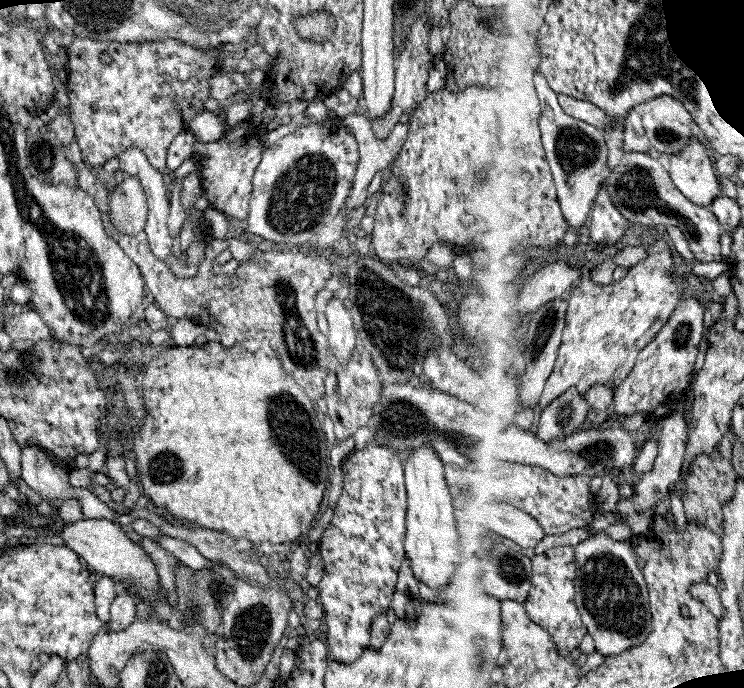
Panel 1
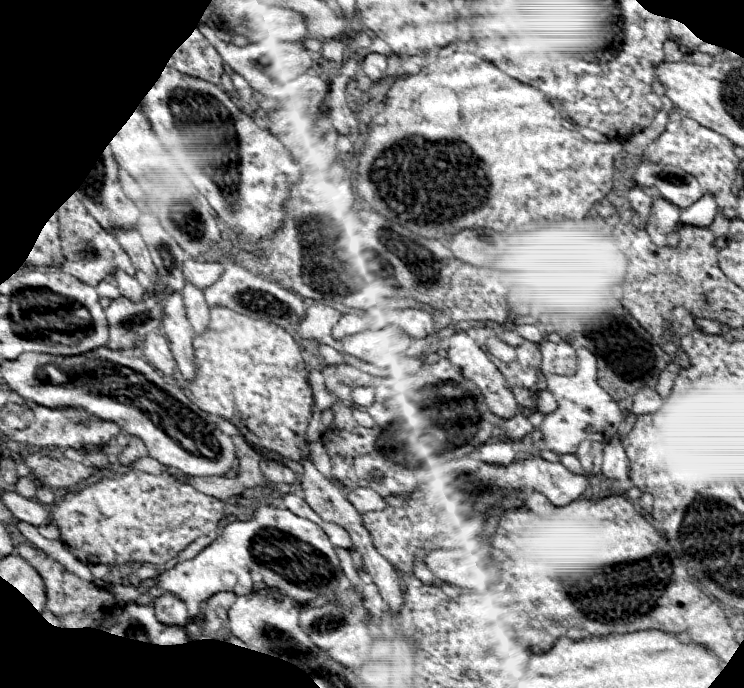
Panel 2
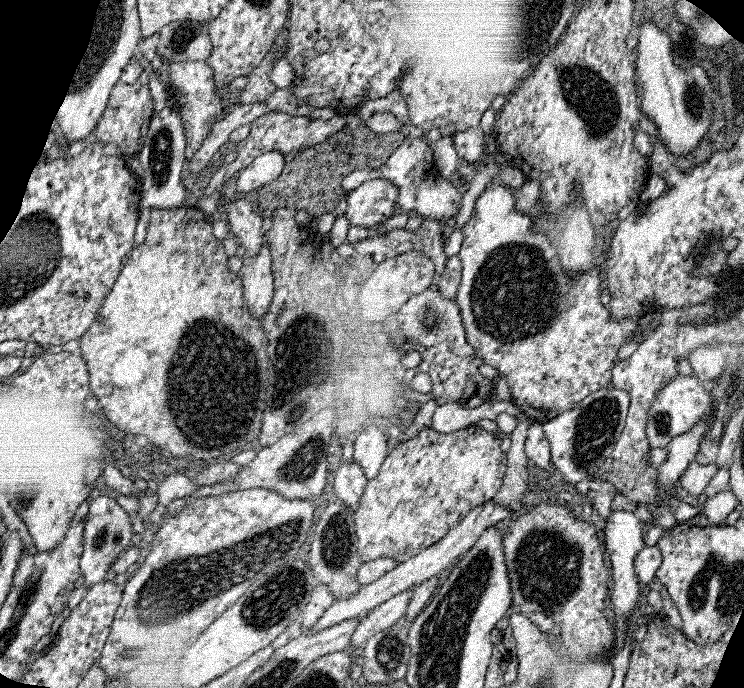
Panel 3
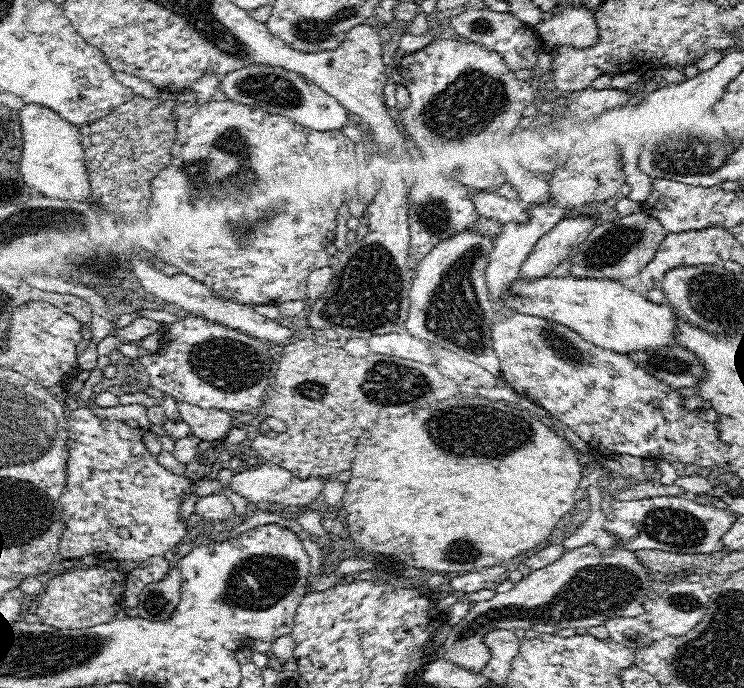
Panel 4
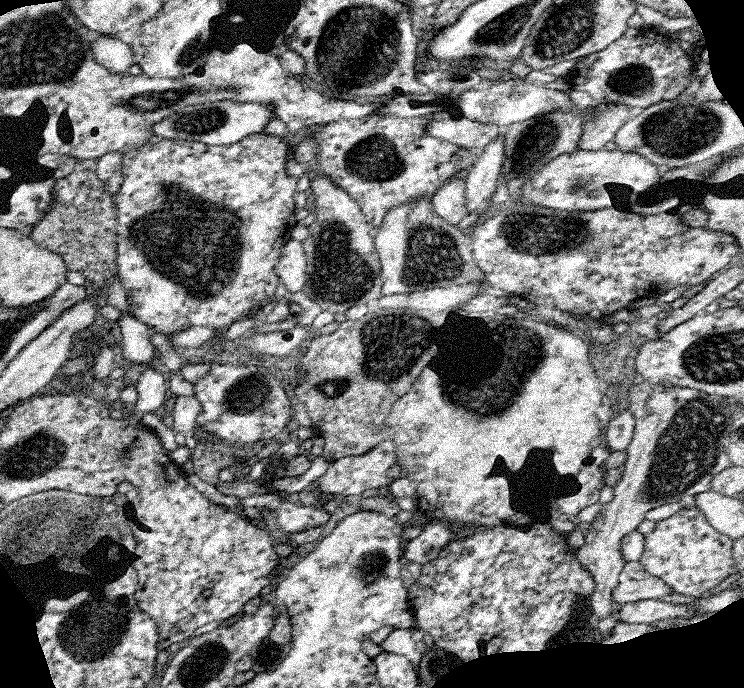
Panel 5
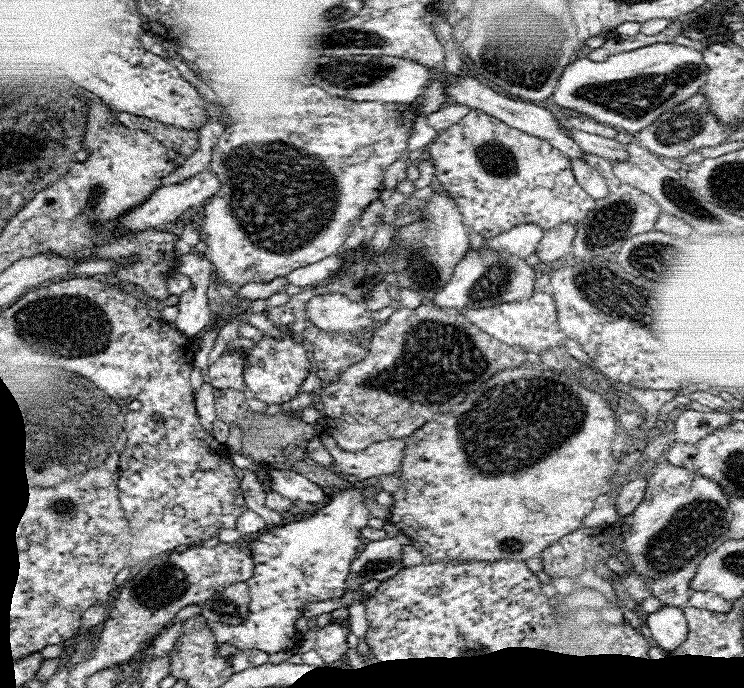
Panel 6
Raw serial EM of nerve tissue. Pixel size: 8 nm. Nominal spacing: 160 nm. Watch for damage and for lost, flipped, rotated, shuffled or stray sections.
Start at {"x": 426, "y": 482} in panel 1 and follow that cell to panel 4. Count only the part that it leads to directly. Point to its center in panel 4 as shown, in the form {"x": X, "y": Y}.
{"x": 605, "y": 313}

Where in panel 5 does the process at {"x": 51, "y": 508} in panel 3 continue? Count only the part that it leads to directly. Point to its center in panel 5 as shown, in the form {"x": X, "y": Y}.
{"x": 674, "y": 454}

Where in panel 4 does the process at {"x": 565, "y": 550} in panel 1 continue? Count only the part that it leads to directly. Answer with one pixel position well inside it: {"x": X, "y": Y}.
{"x": 683, "y": 208}

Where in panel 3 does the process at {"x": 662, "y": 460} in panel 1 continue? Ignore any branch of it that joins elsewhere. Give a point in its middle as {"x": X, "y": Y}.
{"x": 591, "y": 683}

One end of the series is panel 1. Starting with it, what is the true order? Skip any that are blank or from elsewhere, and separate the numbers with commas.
1, 4, 5, 6, 3, 2

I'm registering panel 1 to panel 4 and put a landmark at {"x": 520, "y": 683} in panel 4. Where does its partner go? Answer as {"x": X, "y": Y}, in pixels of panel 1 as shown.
{"x": 28, "y": 558}

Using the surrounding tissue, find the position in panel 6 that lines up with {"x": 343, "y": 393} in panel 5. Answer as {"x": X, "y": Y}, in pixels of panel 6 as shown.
{"x": 366, "y": 386}

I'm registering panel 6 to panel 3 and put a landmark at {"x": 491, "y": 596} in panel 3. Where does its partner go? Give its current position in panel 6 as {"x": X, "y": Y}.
{"x": 580, "y": 76}

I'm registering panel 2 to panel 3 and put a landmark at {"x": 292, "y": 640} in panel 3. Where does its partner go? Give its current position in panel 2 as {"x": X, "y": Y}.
{"x": 146, "y": 241}

